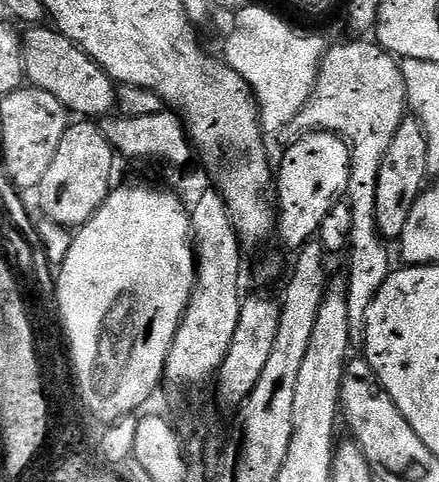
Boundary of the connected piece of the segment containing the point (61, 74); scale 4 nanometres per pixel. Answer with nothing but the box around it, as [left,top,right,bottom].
[23,25,117,117]

